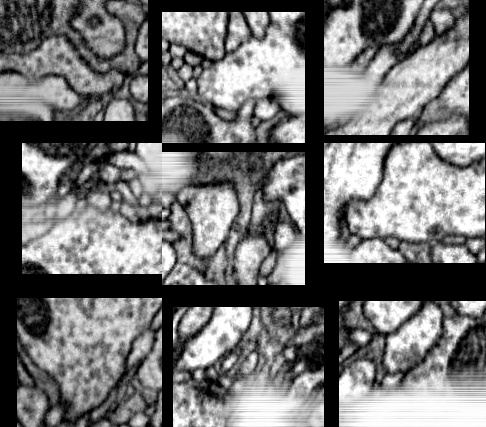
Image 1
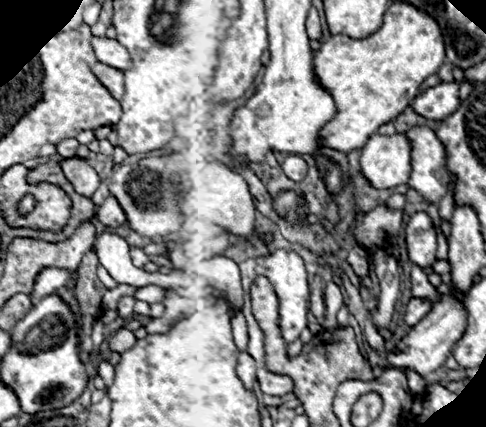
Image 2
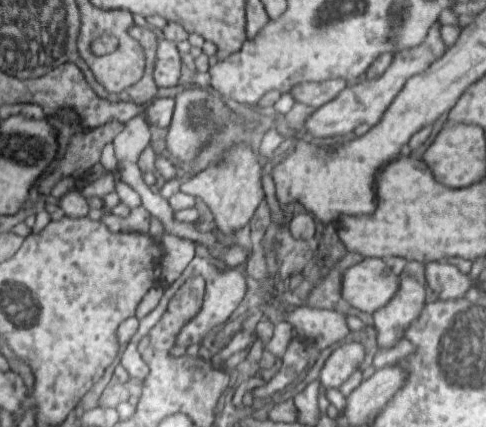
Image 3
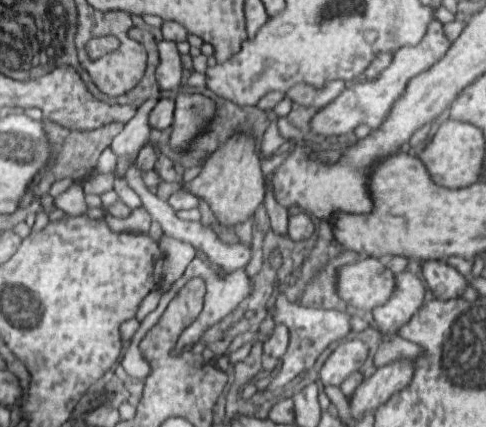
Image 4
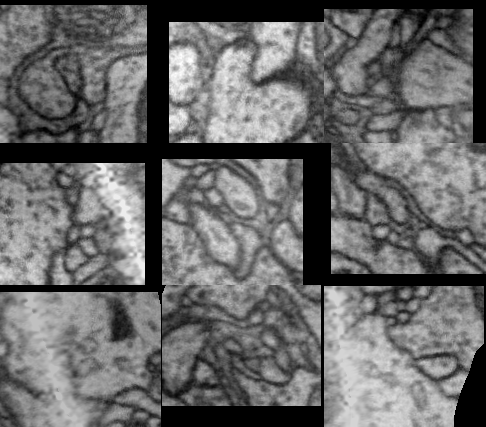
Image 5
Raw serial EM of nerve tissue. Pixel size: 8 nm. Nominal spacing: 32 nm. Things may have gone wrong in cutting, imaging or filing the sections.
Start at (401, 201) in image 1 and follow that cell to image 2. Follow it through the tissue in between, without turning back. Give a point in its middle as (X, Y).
(374, 81)

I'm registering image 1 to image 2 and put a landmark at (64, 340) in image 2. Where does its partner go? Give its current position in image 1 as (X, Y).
(57, 156)

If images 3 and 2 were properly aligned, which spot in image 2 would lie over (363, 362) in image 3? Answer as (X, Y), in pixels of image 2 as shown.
(434, 220)

